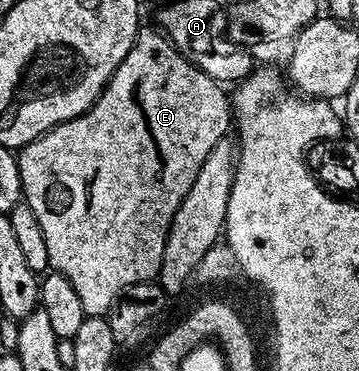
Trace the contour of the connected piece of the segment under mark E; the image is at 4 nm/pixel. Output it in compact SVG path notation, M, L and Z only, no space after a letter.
M142 27L127 58L119 62L115 74L107 82L107 86L101 91L95 103L79 118L55 126L41 139L31 142L16 153L23 202L31 206L35 218L39 218L43 239L47 242L50 269L63 274L63 278L67 278L67 282L75 286L75 294L79 294L79 302L83 302L86 317L104 317L127 286L152 281L160 273L165 235L169 232L169 223L173 221L175 210L179 210L187 190L191 190L191 182L195 182L199 166L207 162L207 154L211 154L217 141L226 139L228 132L225 131L231 128L231 100L227 92L225 96L225 92L226 89L222 85L207 74L203 74L203 70L195 67L183 54L179 54L179 50L169 41L168 36L162 34L156 27Z

